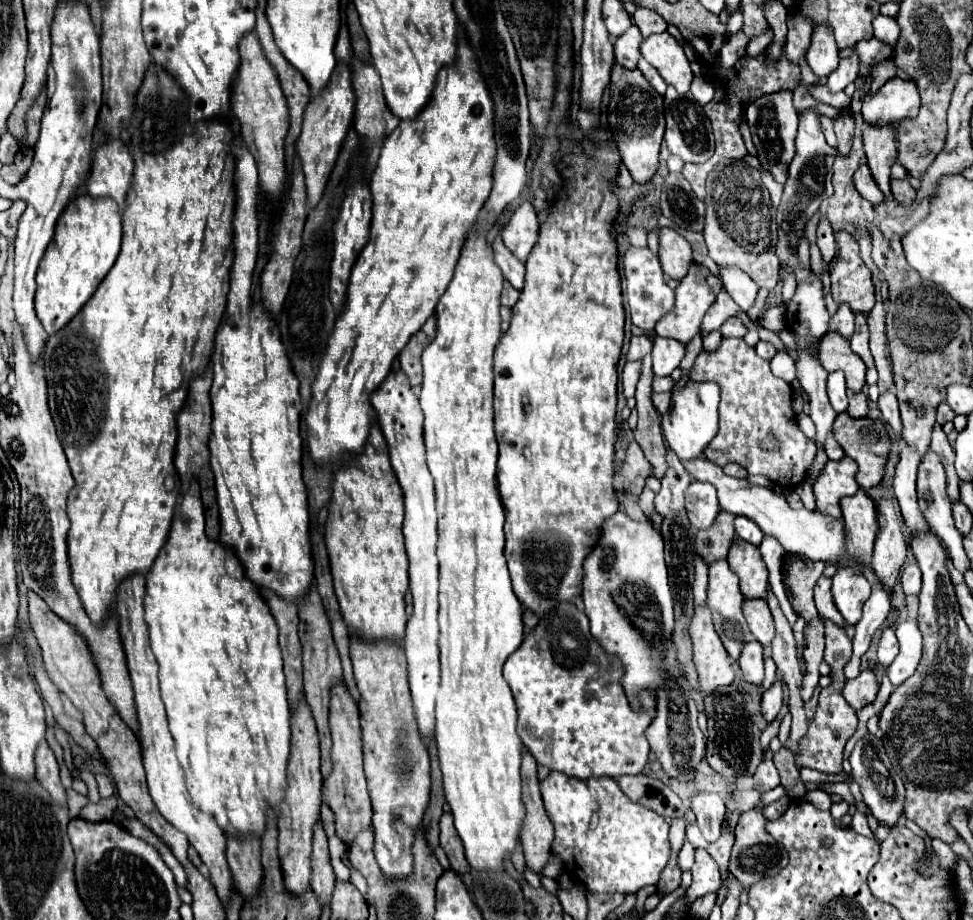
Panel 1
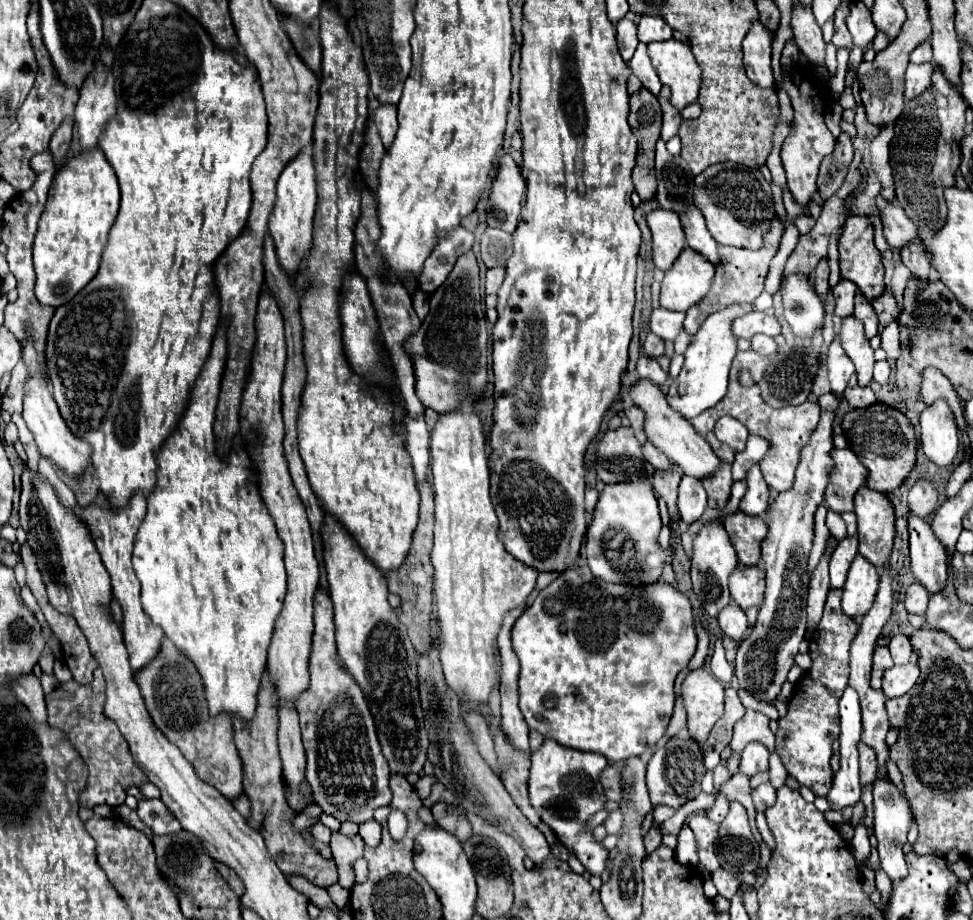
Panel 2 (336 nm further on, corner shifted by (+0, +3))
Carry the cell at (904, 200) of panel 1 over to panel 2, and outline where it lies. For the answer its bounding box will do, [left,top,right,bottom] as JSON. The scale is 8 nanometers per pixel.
[902,244,930,288]

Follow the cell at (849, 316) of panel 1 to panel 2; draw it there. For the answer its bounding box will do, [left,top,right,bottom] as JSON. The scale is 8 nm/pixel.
[832,278,858,318]

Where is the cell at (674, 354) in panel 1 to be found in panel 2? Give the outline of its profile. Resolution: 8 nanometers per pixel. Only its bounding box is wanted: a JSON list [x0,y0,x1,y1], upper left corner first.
[650,308,684,340]

